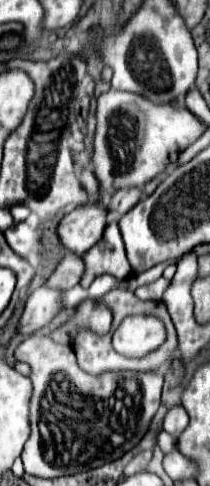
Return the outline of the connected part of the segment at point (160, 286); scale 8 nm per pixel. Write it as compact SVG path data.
M160 277L160 279L156 279L156 281L150 283L150 285L138 287L138 289L136 289L136 297L142 299L142 301L160 301L162 295L164 295L164 291L170 287L170 283L172 283L170 279Z

